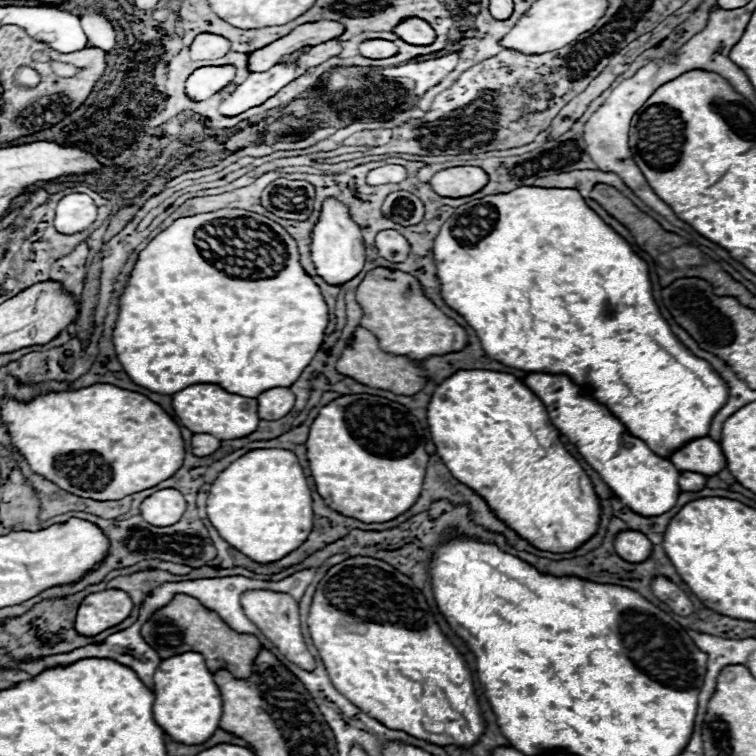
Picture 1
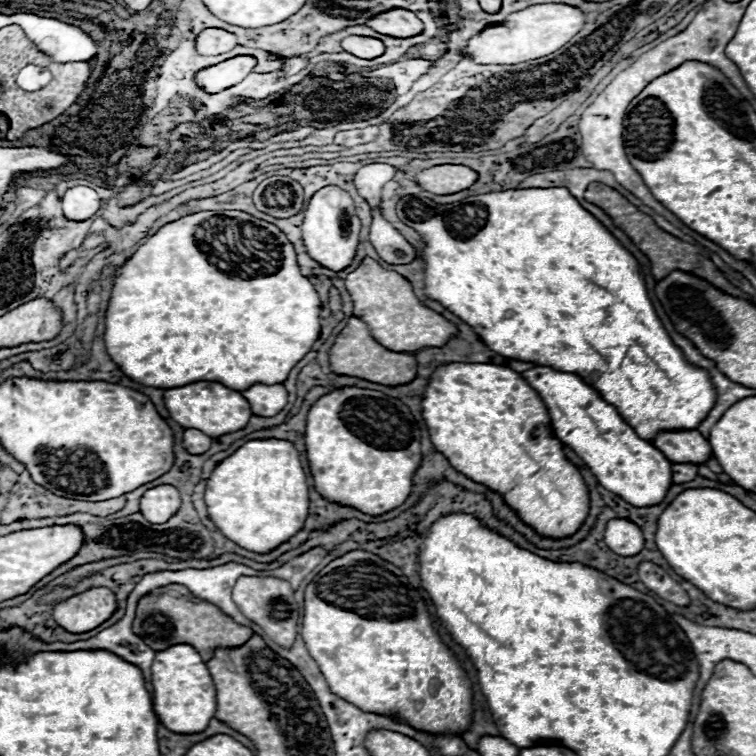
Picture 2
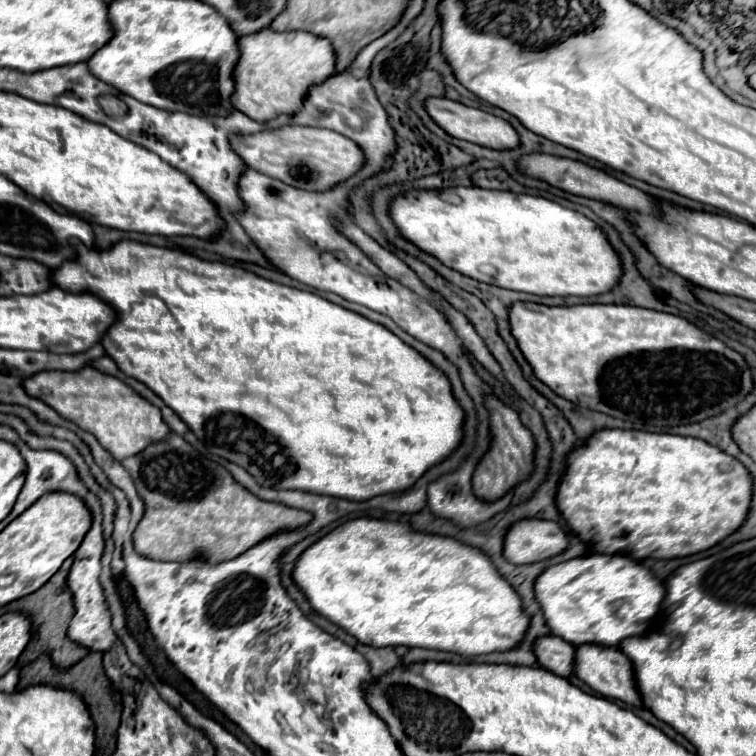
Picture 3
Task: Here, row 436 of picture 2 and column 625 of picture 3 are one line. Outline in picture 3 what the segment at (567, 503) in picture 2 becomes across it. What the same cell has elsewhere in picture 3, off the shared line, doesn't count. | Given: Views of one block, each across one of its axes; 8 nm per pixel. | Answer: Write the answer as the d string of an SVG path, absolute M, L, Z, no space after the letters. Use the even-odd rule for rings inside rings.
M600 430L588 438L588 442L574 450L568 456L566 462L566 472L562 476L562 482L558 486L558 496L556 504L560 514L566 518L568 526L576 532L576 536L584 542L590 542L592 546L602 542L602 554L622 554L622 556L632 556L634 560L644 560L644 558L656 558L656 560L670 560L670 558L682 558L682 556L692 556L698 552L704 552L716 544L720 544L726 536L738 530L742 522L748 516L750 510L750 500L752 500L752 478L750 472L732 456L726 452L718 450L716 446L710 446L698 438L686 438L686 436L676 436L676 434L652 434L652 432L642 432L642 430Z

